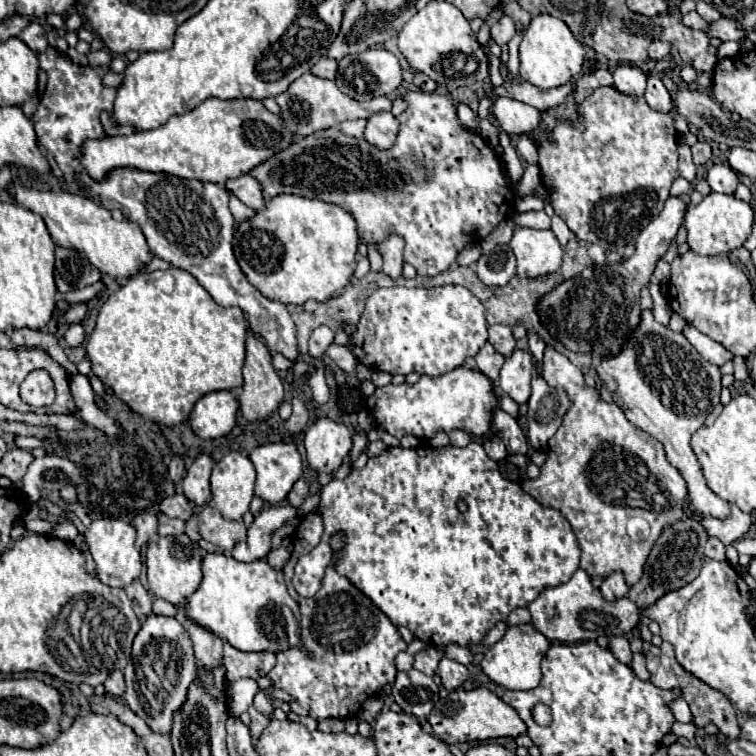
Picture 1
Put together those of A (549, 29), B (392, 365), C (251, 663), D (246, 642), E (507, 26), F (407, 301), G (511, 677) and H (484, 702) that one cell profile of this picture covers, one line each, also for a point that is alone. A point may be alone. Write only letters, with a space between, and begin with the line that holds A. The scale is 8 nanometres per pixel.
A
B F
C
D
E
G
H

